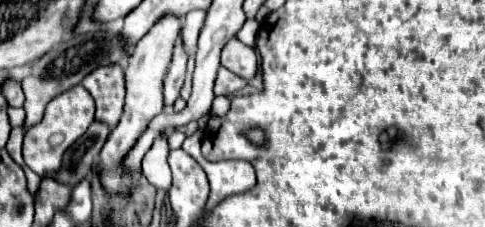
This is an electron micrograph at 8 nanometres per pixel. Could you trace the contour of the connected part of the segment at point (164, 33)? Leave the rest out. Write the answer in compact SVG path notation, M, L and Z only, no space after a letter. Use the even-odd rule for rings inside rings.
M164 16L162 20L158 20L152 30L136 42L128 62L126 62L126 102L124 102L124 112L120 122L114 126L114 130L110 132L100 158L98 158L98 176L102 180L102 188L110 198L116 200L128 200L136 188L136 174L132 170L126 168L124 156L126 152L130 152L130 148L134 148L134 144L138 142L138 136L142 136L142 132L148 128L150 120L154 116L158 116L164 108L164 96L162 96L162 84L164 84L164 76L168 72L170 60L172 60L172 48L176 44L176 38L182 30L182 20L174 18L174 16Z

